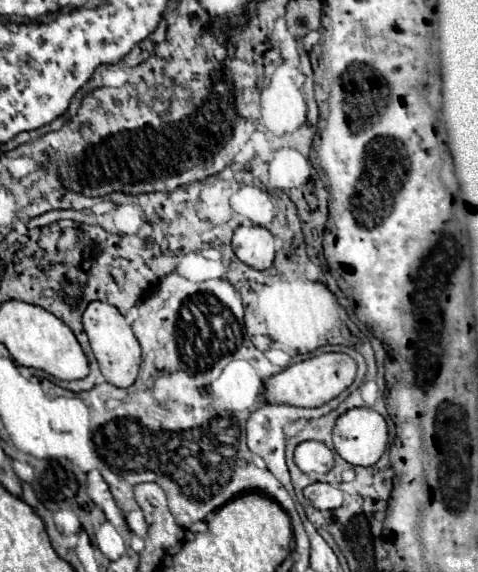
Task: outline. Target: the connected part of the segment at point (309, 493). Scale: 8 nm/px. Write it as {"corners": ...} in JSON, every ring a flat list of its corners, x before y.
{"corners":[[323,482,305,486,303,496,317,510,335,510,343,504,343,492,331,484,323,484]]}

